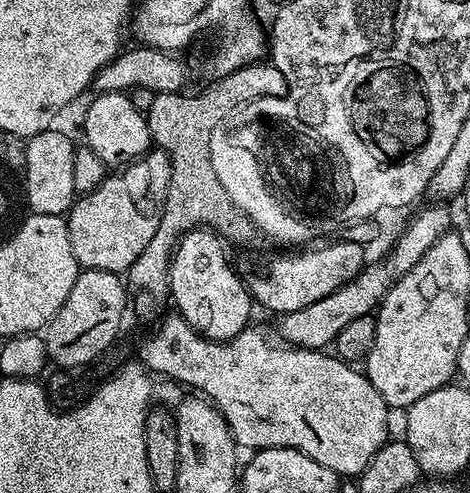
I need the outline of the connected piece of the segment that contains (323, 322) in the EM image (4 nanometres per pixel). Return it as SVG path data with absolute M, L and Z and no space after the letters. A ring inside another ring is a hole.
M433 203L422 217L415 218L402 231L389 261L377 261L374 265L373 262L366 264L365 268L359 271L359 275L351 279L351 283L347 283L339 291L333 291L331 295L327 295L327 299L319 299L319 303L311 303L311 307L303 307L303 311L284 314L280 318L281 340L289 342L290 345L298 345L300 349L321 351L336 342L339 331L343 331L343 327L347 327L351 319L370 316L380 306L387 291L391 291L393 284L403 279L403 275L407 275L407 271L411 271L411 267L415 267L415 263L419 263L419 259L423 259L427 251L431 251L431 247L443 234L450 232L449 213L441 205L444 204Z

